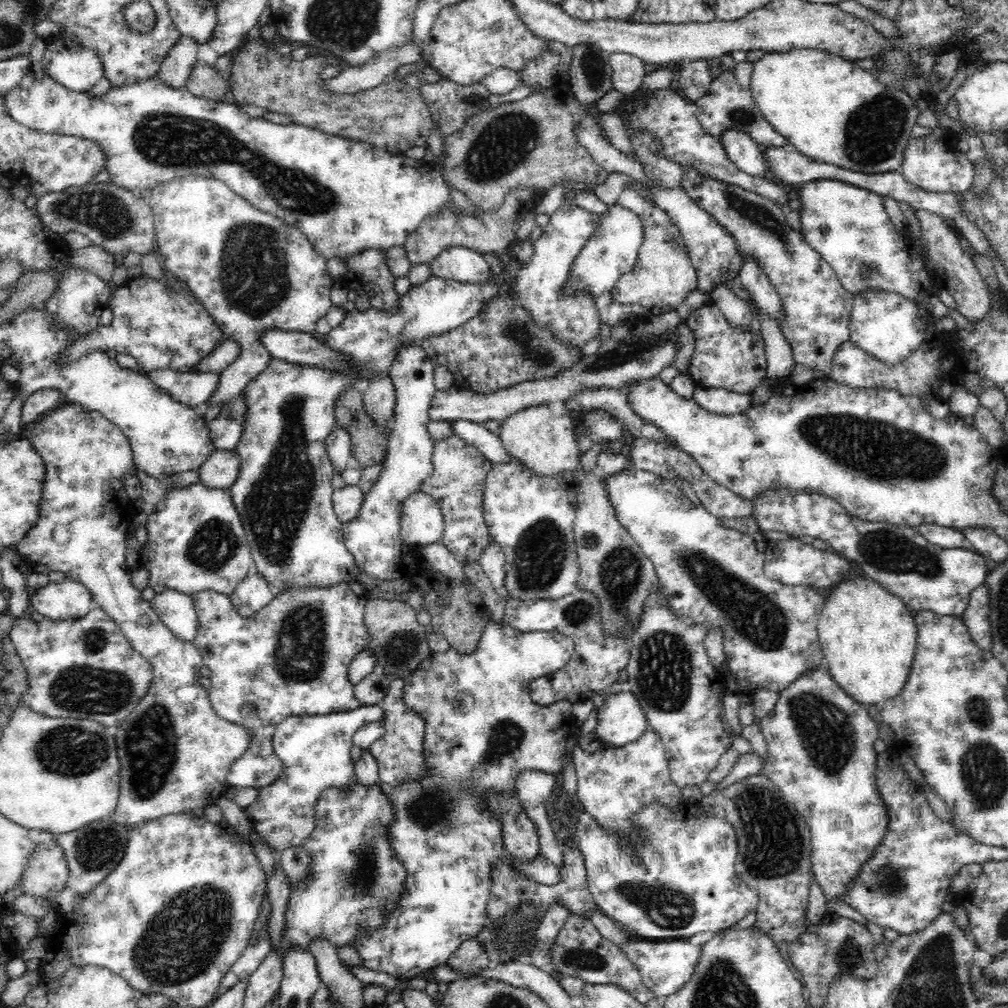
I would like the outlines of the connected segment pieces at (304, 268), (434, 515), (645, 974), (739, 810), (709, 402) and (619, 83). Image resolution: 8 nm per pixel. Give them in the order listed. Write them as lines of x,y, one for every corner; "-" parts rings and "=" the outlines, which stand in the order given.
192,174
174,178
174,180
169,180
168,182
158,183
151,194
152,196
147,199
147,203
153,211
156,252
161,256
162,266
192,291
194,297
202,303
202,306
210,313
215,323
222,329
224,336
232,337
232,339
236,339
240,343
240,356
226,370
220,373
218,386
216,386
214,394
206,402
216,403
216,405
221,407
223,402
229,401
229,398
240,395
242,390
248,386
248,382
251,383
268,366
268,362
272,361
272,354
266,349
264,342
260,341
264,332
266,330
285,330
286,332
294,333
313,333
314,328
316,328
316,322
332,306
330,294
336,282
332,279
330,271
328,271
328,259
314,248
314,245
304,234
300,233
296,228
286,225
281,218
257,210
248,200
236,195
222,179
=
420,490
400,502
400,536
408,547
421,548
438,542
443,533
443,514
437,502
=
600,909
589,912
589,918
604,938
612,941
636,965
642,975
644,986
658,995
665,997
674,994
682,988
693,975
696,963
701,955
702,944
695,946
688,939
680,940
648,940
628,937
622,927
614,919
606,916
=
761,773
751,774
750,776
746,776
742,780
731,784
723,789
716,789
712,791
708,795
704,795
700,801
700,808
706,811
709,815
716,815
716,817
720,817
722,819
726,819
726,821
730,821
732,825
734,825
734,830
736,831
736,839
738,839
738,846
740,846
740,850
738,850
737,858
735,860
735,871
738,875
738,878
741,880
743,884
746,884
750,889
756,891
759,894
759,902
757,904
756,912
756,922
753,926
756,926
756,929
764,930
764,933
768,933
771,935
772,939
774,939
776,947
780,950
780,955
782,958
786,958
786,961
790,965
790,969
795,976
802,980
803,976
800,973
800,970
794,966
794,964
790,964
791,960
787,955
788,946
794,942
794,940
798,940
800,934
804,934
806,932
806,928
808,925
807,922
807,908
809,905
809,891
812,883
812,874
813,870
811,869
811,836
810,836
810,827
808,827
808,823
806,823
806,819
804,815
798,813
798,809
794,806
794,804
790,802
786,802
784,798
784,793
781,792
780,789
777,788
776,785
773,784
769,778
766,778
=
695,387
692,396
702,408
715,414
744,413
751,407
752,402
751,393
740,394
721,388
=
626,53
610,54
609,66
612,68
612,90
625,95
636,92
648,73
641,58

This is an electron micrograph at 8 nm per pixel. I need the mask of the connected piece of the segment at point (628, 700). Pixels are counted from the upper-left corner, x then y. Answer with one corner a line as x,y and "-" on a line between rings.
612,693
604,698
594,732
602,746
622,747
635,742
649,729
645,712
634,693

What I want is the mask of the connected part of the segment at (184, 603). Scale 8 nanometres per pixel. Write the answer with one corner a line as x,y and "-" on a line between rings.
176,589
160,590
152,601
153,610
160,614
163,624
185,642
193,642
198,634
197,612
193,598

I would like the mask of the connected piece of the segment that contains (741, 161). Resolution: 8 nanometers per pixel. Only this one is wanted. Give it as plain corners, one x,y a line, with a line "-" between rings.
730,128
724,131
719,140
726,150
728,159
734,162
739,170
754,177
765,176
764,148
758,145
751,136
745,134
744,131

